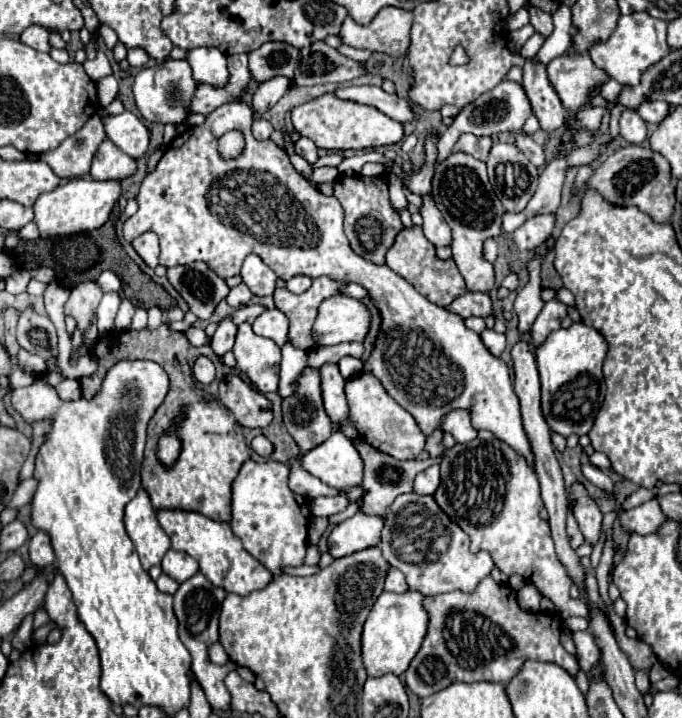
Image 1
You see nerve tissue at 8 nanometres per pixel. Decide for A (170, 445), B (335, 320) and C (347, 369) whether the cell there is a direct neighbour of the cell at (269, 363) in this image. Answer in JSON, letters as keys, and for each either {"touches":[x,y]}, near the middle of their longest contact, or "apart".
{"A":"apart","B":"apart","C":"apart"}

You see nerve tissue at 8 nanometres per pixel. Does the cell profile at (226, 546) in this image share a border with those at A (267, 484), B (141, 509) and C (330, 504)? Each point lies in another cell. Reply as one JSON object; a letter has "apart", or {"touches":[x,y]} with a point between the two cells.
{"A":{"touches":[248,551]},"B":{"touches":[163,528]},"C":"apart"}

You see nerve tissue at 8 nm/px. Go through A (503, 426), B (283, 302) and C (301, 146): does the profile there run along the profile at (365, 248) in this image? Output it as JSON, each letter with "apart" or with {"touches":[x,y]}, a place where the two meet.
{"A":{"touches":[347,236]},"B":"apart","C":"apart"}

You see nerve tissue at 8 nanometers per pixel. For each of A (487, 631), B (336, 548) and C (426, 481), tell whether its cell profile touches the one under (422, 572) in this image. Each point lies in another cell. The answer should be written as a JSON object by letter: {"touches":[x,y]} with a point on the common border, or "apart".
{"A":{"touches":[458,589]},"B":{"touches":[381,531]},"C":{"touches":[421,495]}}

